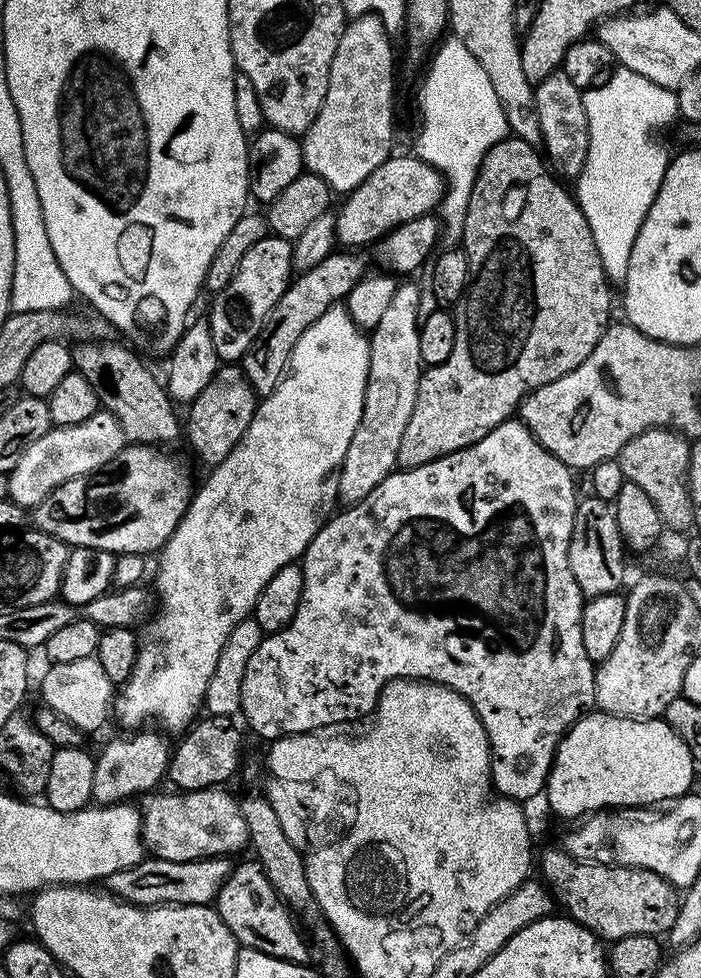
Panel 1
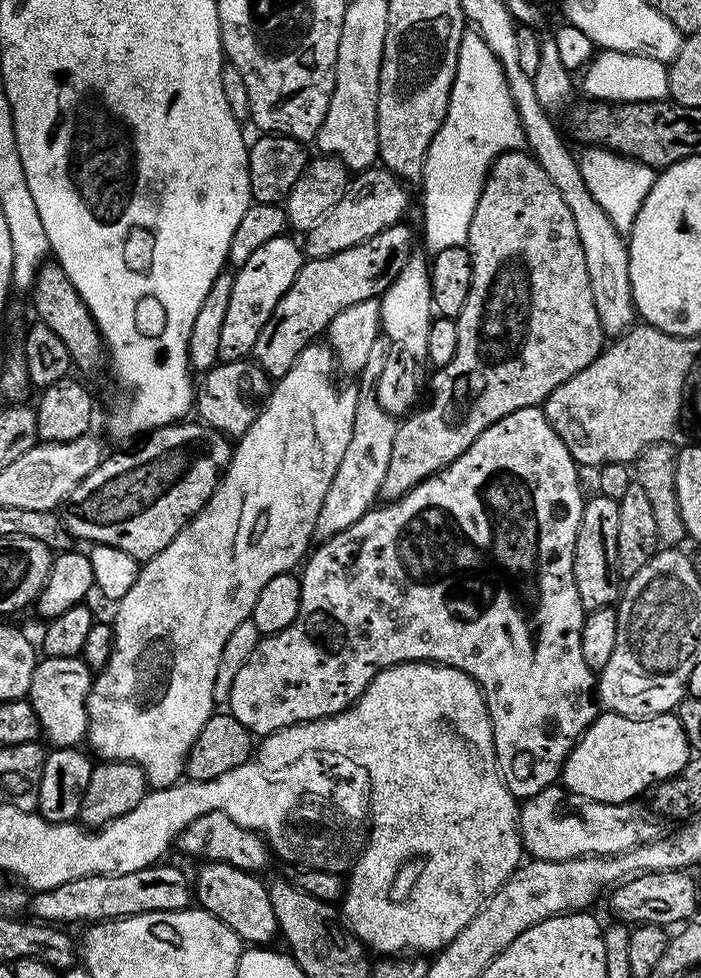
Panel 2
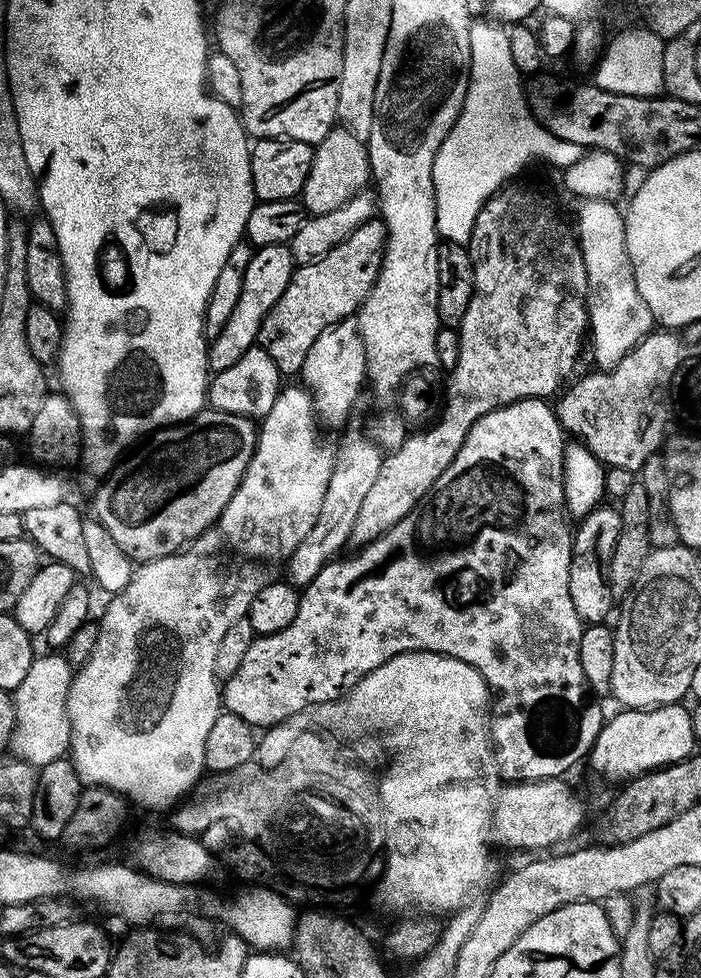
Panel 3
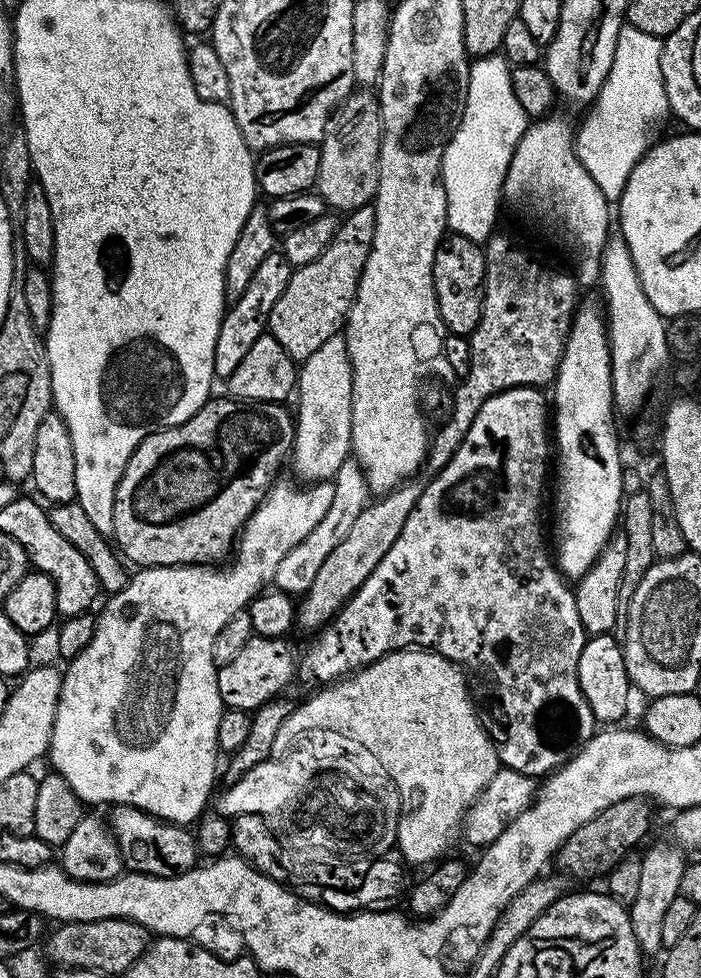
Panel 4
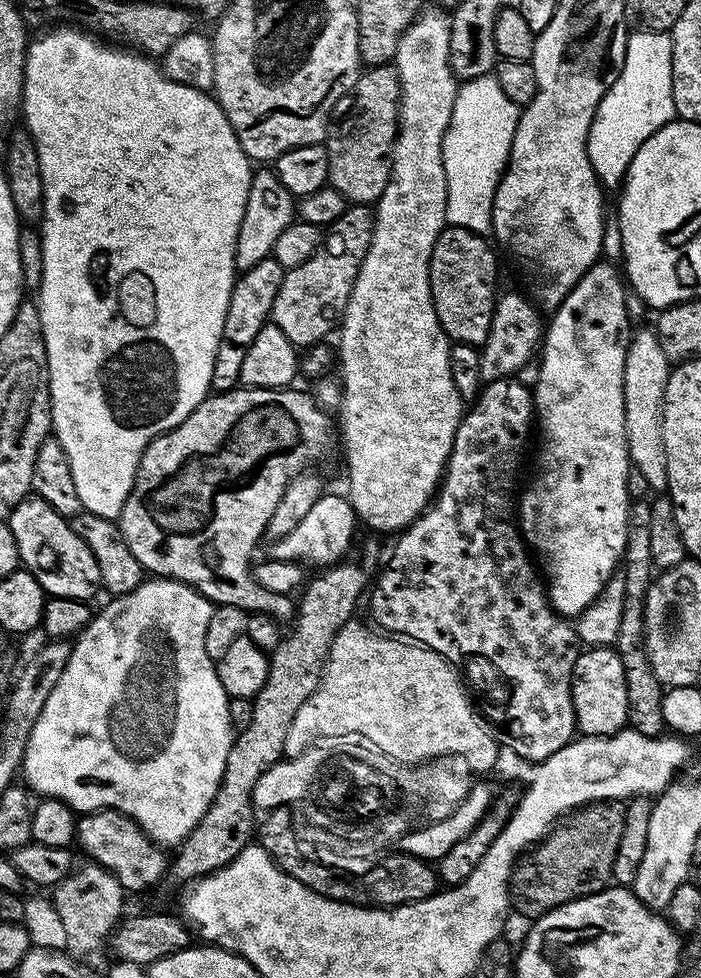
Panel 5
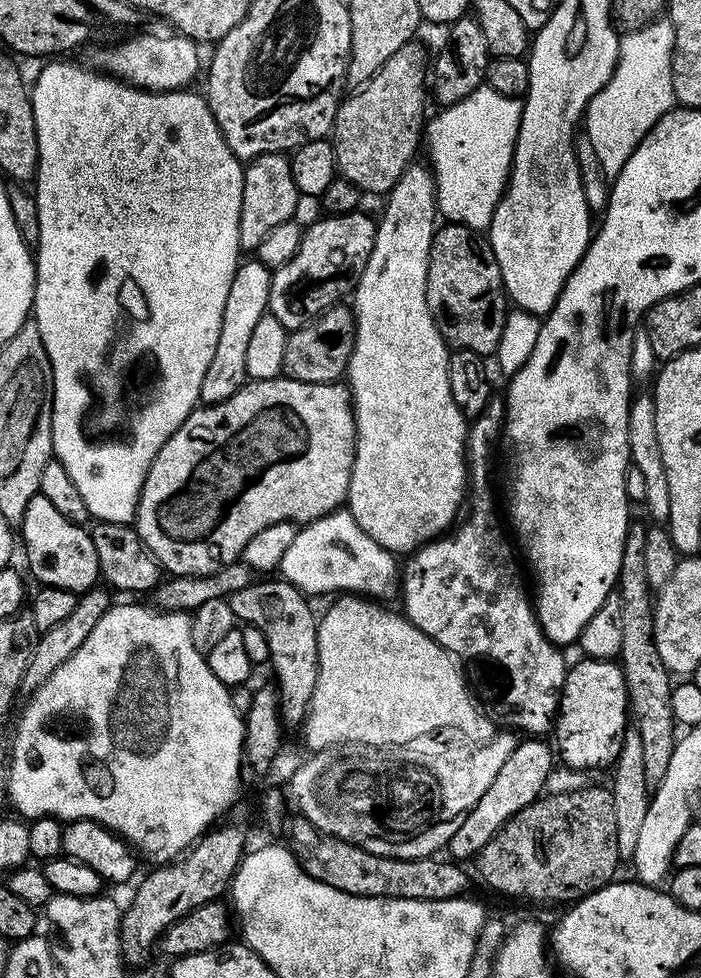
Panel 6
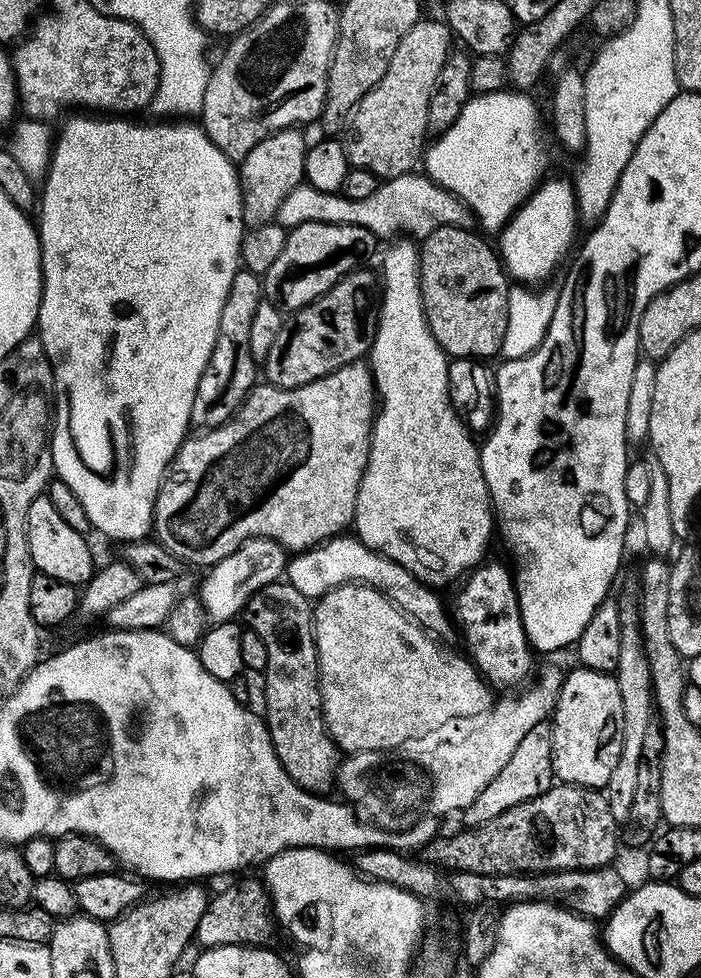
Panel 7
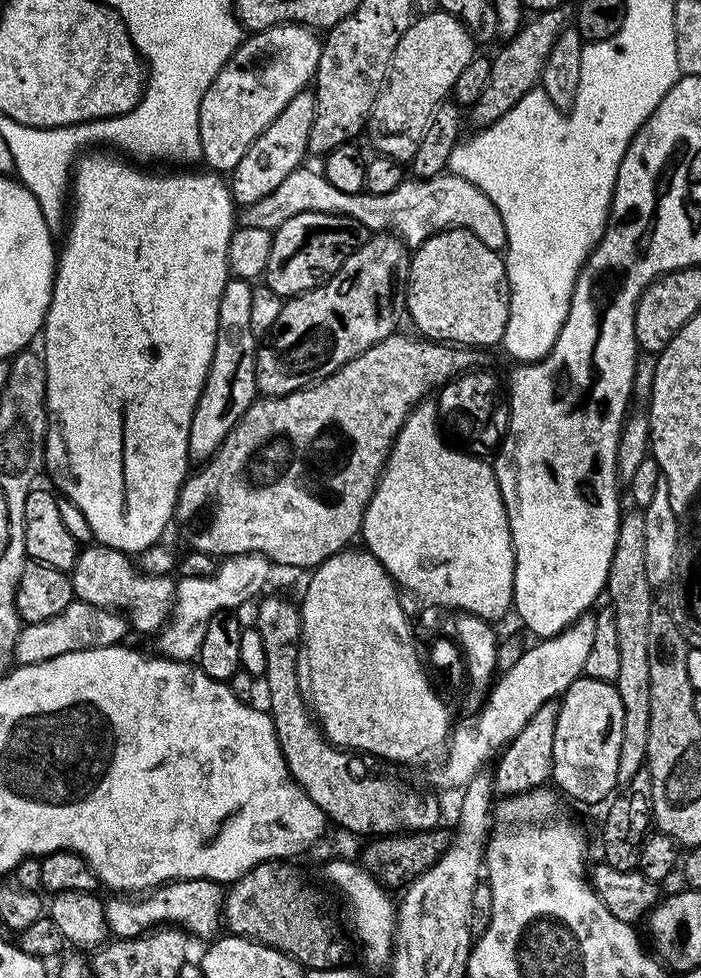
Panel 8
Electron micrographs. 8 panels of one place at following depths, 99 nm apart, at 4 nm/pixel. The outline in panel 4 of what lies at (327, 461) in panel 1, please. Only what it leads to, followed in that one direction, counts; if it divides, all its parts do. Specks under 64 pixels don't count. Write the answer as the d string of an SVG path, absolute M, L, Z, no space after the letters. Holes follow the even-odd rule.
M277 479L272 487L268 489L264 501L255 508L252 512L252 517L247 520L244 527L234 545L234 551L231 553L230 559L223 566L209 566L206 564L179 564L178 566L166 566L165 568L140 568L139 571L129 579L128 585L120 592L113 592L107 597L108 601L104 604L104 609L98 612L96 616L96 629L94 630L94 638L90 638L90 646L86 646L86 650L82 650L82 654L78 654L73 660L67 661L66 667L62 672L60 681L60 697L58 698L58 710L54 718L54 730L52 731L52 741L48 743L46 760L52 763L51 771L60 775L69 783L71 790L77 795L85 805L89 804L104 804L103 806L111 806L114 804L133 804L142 810L146 810L151 816L157 816L159 820L168 820L172 824L182 824L185 826L191 825L193 822L199 821L200 817L205 815L208 804L208 795L212 792L212 787L216 784L216 756L218 757L218 718L224 712L224 703L218 694L218 678L216 677L216 663L214 662L214 638L218 638L218 630L222 630L222 626L226 626L226 622L234 614L245 611L249 602L260 595L261 591L267 589L269 585L275 581L276 571L278 570L278 562L282 562L282 558L286 558L286 554L290 554L290 550L294 546L298 546L298 542L302 542L302 538L306 538L306 534L310 534L310 530L314 530L314 526L318 526L318 522L322 522L322 518L326 514L326 510L330 510L330 501L334 498L334 486L331 482L312 482L304 489L295 488L288 480Z

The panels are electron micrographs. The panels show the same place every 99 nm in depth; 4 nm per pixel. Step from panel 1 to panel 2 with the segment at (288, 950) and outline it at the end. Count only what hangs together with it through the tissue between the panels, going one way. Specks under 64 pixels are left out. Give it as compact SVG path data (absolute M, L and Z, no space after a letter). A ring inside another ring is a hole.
M210 860L199 865L196 876L194 872L194 900L206 912L212 912L238 938L248 946L268 946L272 939L277 939L278 929L274 918L274 906L270 906L268 884L260 881L254 872L238 870L226 862Z

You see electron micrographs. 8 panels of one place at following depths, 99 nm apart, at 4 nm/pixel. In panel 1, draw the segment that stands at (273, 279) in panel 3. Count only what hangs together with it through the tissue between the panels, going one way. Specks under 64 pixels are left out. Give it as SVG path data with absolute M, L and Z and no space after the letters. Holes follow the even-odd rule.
M268 235L257 242L251 250L246 250L238 262L238 270L226 282L221 292L211 297L212 309L206 313L210 338L214 338L214 350L222 362L238 362L250 350L250 342L258 338L266 314L274 310L274 302L282 298L294 276L292 266L293 241L281 236Z

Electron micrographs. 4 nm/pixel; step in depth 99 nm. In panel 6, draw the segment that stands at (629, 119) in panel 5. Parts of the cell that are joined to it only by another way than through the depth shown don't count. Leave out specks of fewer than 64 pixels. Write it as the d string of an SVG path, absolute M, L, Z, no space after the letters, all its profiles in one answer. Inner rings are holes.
M667 18L656 20L637 32L627 33L620 41L620 60L610 82L588 103L584 128L597 151L603 173L609 180L616 178L626 166L627 158L642 138L673 107L672 47L674 30Z

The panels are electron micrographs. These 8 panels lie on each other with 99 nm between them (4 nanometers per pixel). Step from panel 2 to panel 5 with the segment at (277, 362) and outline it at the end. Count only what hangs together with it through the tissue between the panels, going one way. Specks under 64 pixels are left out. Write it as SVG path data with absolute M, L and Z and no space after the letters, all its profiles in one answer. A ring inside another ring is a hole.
M352 204L342 214L342 218L338 218L338 222L334 222L323 233L318 250L314 250L314 254L306 258L302 266L294 266L285 271L282 286L278 286L278 298L274 298L270 320L278 326L278 330L282 330L282 334L286 334L286 338L290 338L297 349L303 350L321 343L325 339L324 335L341 323L350 302L350 294L354 290L354 282L358 278L358 270L362 270L362 262L370 250L375 225L376 217L371 207Z

